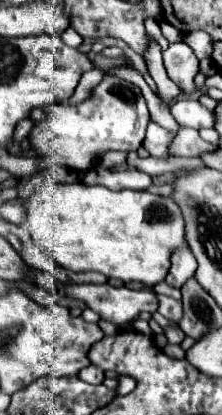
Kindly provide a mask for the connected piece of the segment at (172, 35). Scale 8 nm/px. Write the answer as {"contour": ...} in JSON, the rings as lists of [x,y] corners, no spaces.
{"contour":[[[159,17],[157,21],[159,21],[159,27],[161,27],[161,31],[163,31],[163,35],[167,37],[169,43],[175,43],[175,41],[181,41],[181,39],[183,39],[183,33],[177,31],[173,25],[169,25],[163,17]]]}

